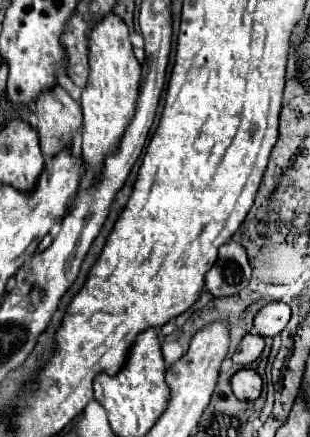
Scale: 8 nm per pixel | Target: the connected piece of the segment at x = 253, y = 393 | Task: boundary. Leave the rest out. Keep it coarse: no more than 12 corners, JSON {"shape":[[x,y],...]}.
{"shape":[[241,369],[231,379],[239,401],[255,401],[261,395],[259,373]]}

